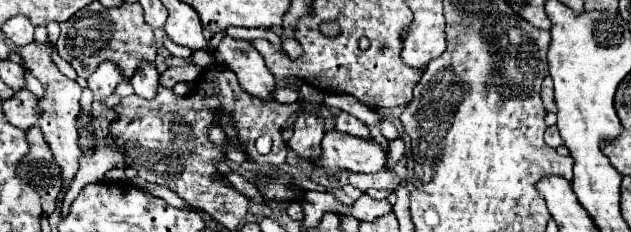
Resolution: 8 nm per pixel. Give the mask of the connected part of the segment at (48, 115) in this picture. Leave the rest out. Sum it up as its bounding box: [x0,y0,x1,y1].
[20,41,82,197]

